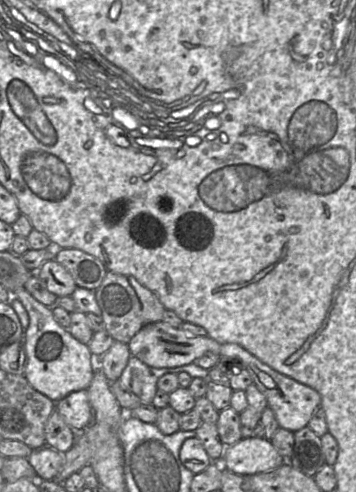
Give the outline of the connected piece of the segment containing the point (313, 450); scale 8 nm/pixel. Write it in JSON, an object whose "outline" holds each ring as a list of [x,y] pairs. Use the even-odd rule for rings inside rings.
{"outline":[[[308,426],[294,432],[293,454],[289,462],[307,476],[314,475],[326,463],[321,437]]]}

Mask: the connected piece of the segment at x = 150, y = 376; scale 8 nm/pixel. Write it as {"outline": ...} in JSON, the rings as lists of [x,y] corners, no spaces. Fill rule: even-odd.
{"outline":[[[131,356],[120,378],[110,383],[118,383],[122,390],[134,393],[140,398],[142,404],[151,404],[158,390],[158,379],[167,373],[179,374],[180,372],[186,372],[193,378],[208,378],[208,370],[196,363],[175,368],[153,368]]]}

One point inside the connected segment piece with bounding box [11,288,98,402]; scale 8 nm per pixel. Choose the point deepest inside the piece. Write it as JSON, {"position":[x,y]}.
{"position":[57,364]}

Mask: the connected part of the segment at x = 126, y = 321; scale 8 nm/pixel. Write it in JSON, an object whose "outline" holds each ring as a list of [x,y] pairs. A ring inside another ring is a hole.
{"outline":[[[110,271],[95,290],[97,303],[102,311],[106,331],[115,341],[128,344],[146,325],[161,322],[165,307],[157,296],[141,285],[133,276],[122,276]]]}

